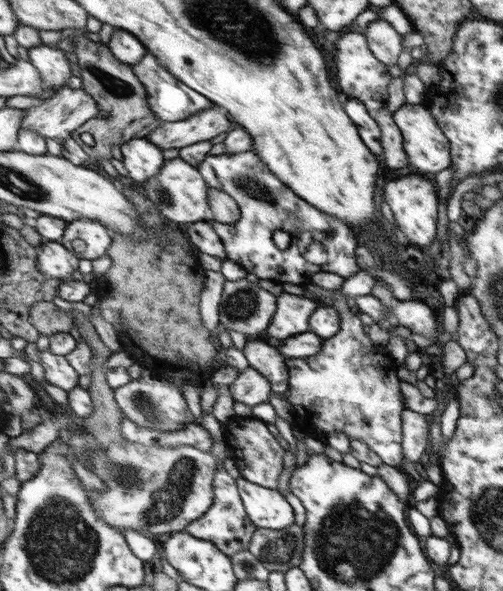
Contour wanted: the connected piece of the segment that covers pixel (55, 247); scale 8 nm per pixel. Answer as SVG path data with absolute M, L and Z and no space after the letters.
M46 241L37 251L39 269L53 279L67 281L79 269L79 257L62 242Z

